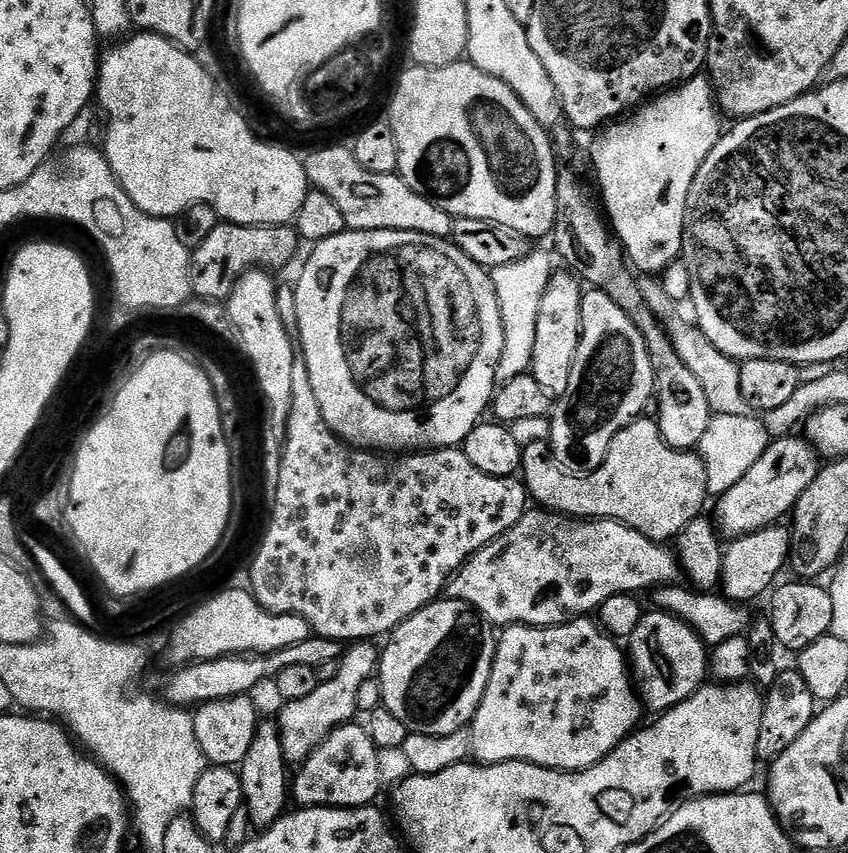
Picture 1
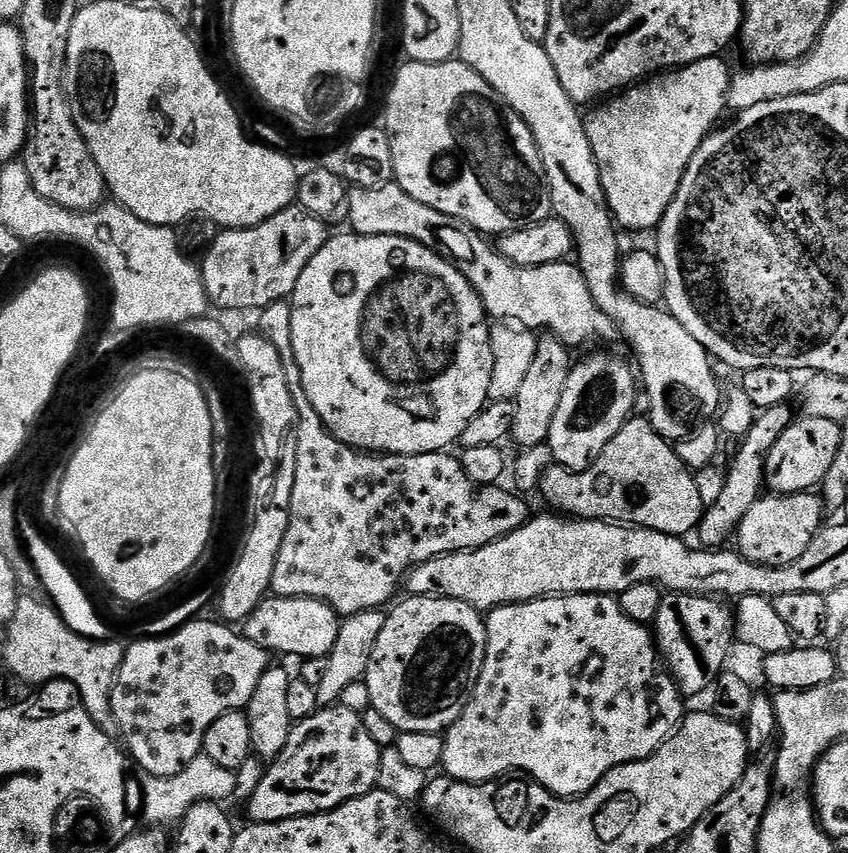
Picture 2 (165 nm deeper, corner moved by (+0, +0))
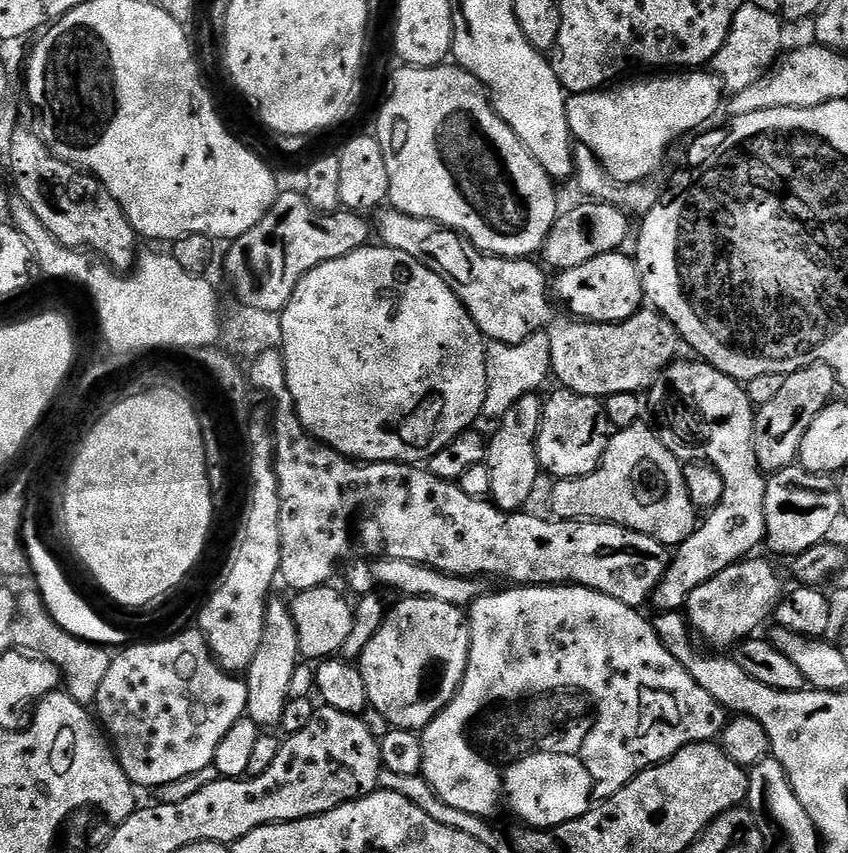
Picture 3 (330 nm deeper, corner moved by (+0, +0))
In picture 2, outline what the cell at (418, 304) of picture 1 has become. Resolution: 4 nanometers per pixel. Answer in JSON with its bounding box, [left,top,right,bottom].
[290,235,494,456]

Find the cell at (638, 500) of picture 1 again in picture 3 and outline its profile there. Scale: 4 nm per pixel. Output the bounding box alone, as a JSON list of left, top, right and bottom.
[552,423,698,546]

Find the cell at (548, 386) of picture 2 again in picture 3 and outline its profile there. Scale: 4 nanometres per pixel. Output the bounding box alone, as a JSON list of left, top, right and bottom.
[488,392,544,512]

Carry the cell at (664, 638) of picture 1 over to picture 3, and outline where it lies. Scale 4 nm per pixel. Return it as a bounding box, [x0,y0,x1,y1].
[686,558,782,650]

